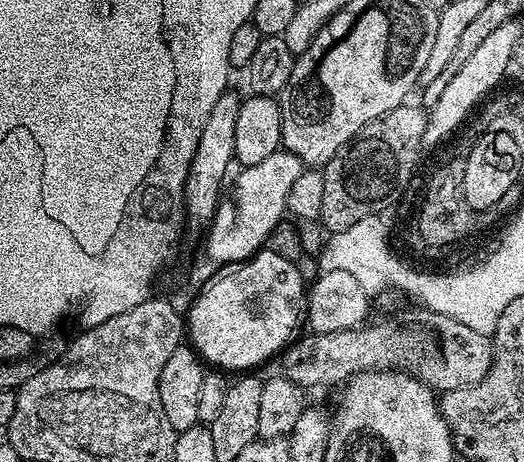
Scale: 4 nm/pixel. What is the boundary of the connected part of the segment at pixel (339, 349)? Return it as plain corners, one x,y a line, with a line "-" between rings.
412,309
403,311
398,318
385,318
374,326
322,334
302,333
280,359
284,377
312,388
333,386
336,382
344,384
354,374
365,370
396,371
400,367
404,373
441,392
479,384
493,364
490,335
467,328
467,324
459,324
459,320
451,320
451,316
437,314
434,310

